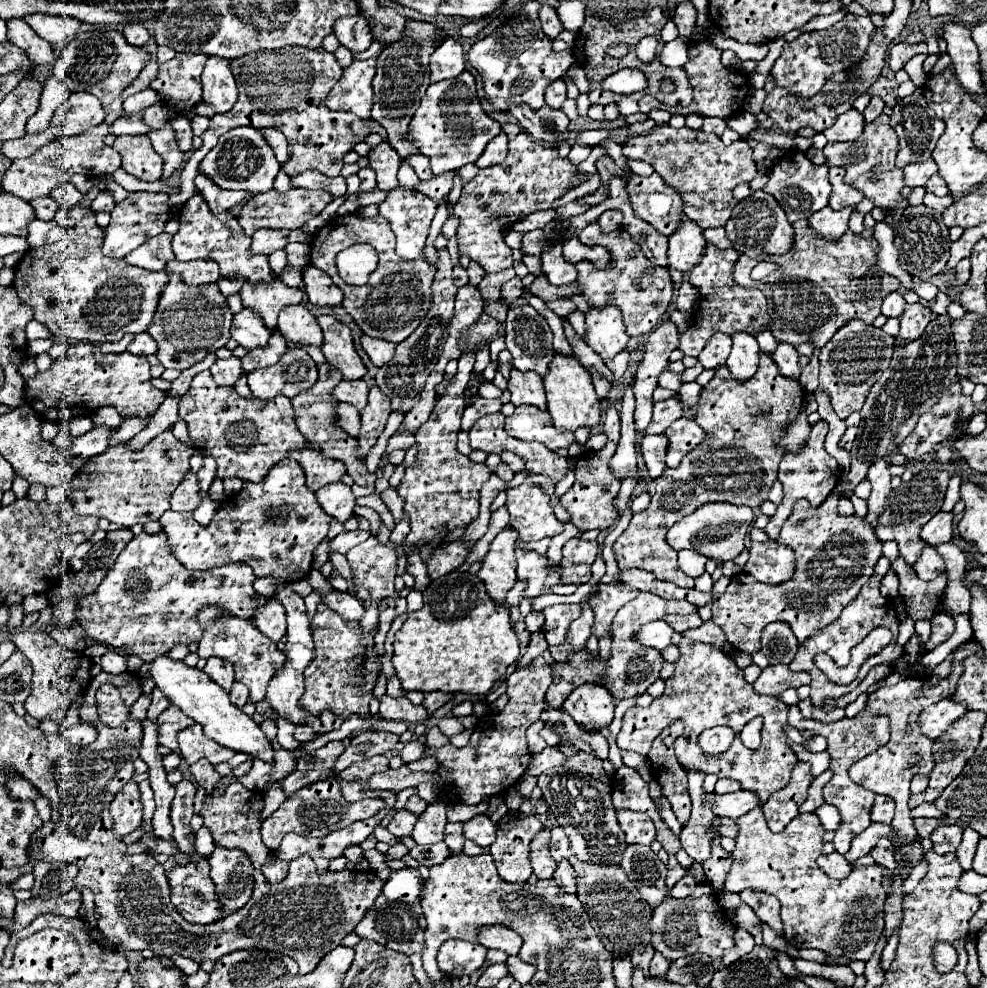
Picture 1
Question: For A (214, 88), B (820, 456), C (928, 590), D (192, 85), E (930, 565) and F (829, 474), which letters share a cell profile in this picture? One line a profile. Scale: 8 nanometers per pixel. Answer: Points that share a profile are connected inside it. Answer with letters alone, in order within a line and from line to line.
A
B F
C
D
E

